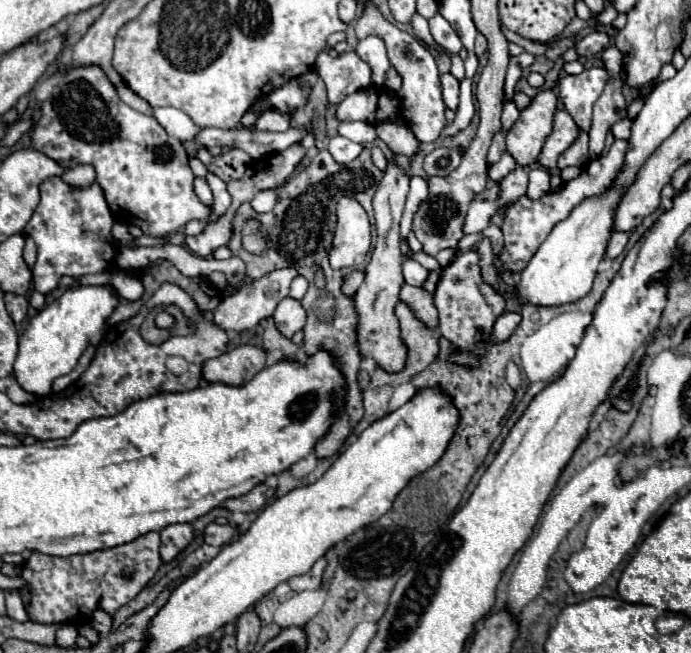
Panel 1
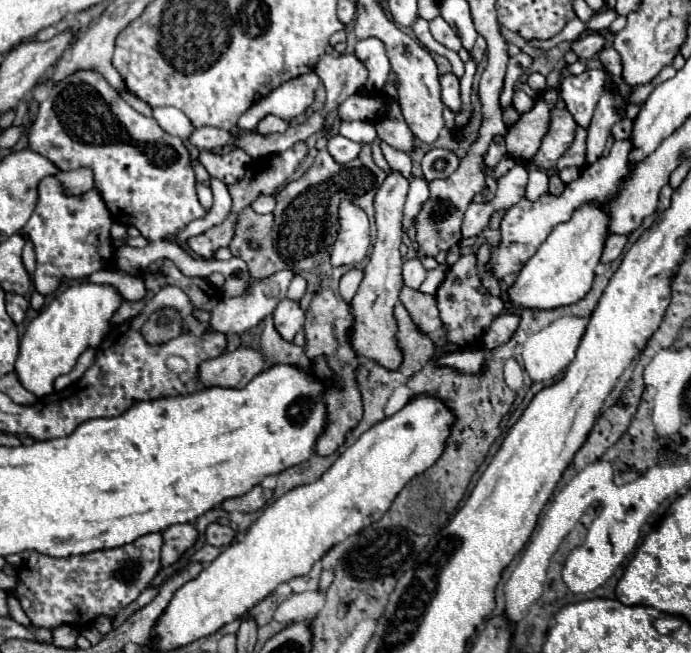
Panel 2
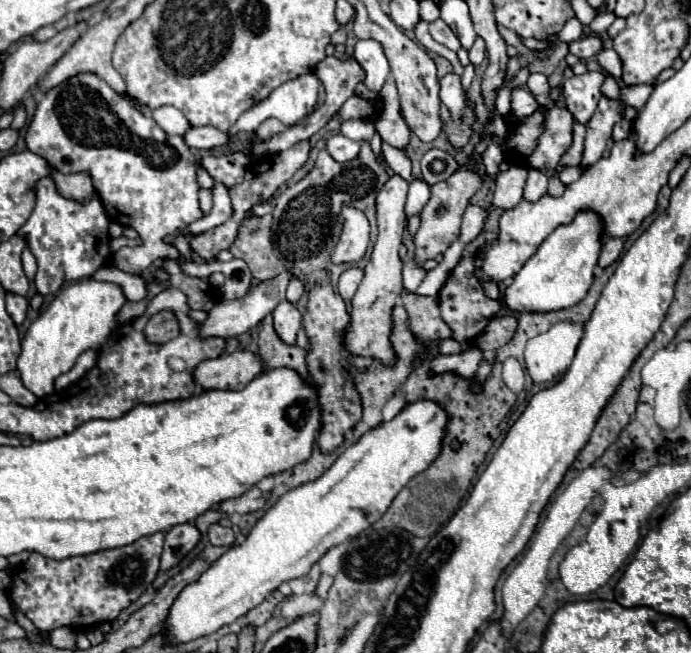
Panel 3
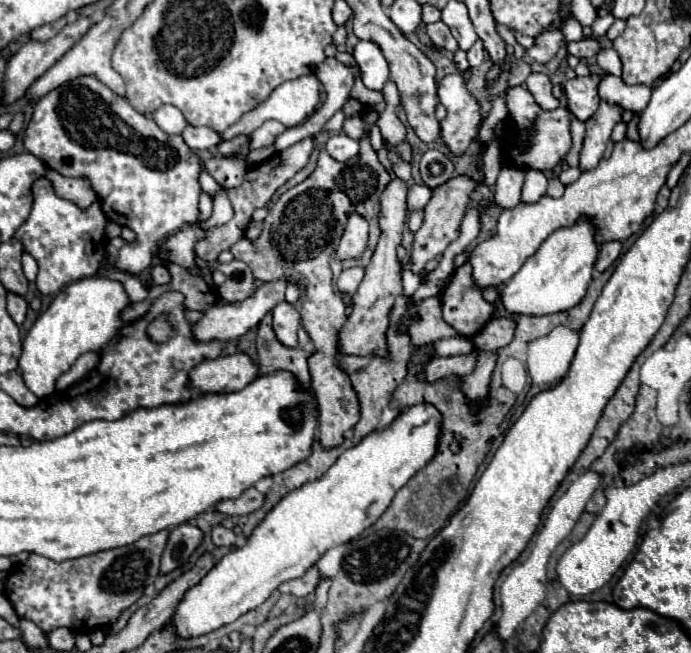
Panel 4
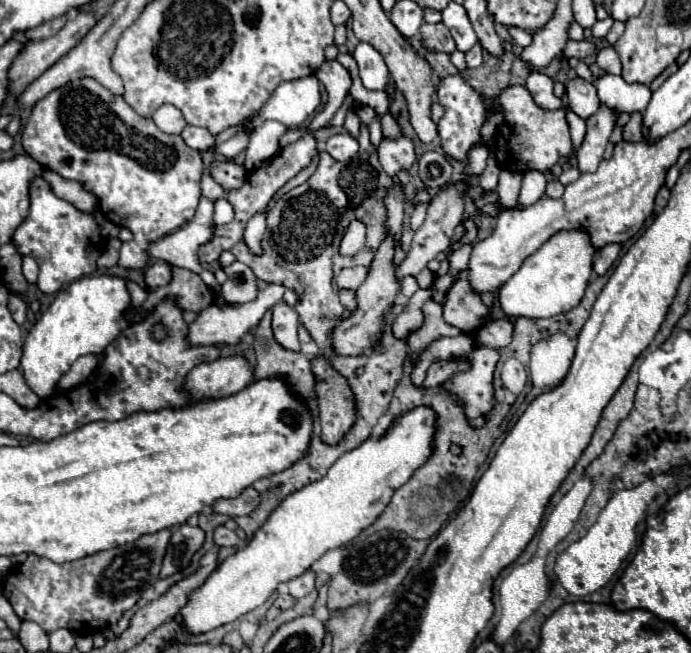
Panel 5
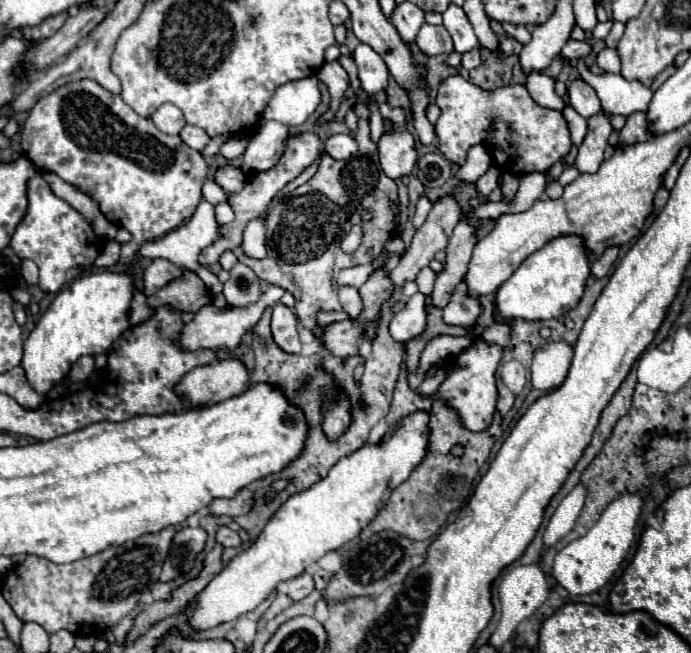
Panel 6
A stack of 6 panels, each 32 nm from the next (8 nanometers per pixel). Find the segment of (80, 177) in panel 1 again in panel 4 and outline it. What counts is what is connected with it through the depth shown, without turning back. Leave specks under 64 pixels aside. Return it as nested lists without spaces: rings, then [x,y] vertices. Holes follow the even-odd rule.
[[[48,170],[46,178],[52,182],[54,192],[60,198],[66,198],[66,200],[74,202],[82,210],[98,200],[98,196],[90,190],[90,184],[88,184],[86,178],[66,178],[66,176],[62,176],[62,174],[54,172],[54,170]]]

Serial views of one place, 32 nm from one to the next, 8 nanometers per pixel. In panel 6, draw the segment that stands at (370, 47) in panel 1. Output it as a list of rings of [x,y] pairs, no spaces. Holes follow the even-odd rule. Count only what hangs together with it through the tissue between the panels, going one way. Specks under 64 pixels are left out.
[[[360,44],[354,50],[352,58],[358,66],[358,78],[360,78],[362,90],[368,94],[382,92],[388,84],[388,68],[384,60],[368,44]]]

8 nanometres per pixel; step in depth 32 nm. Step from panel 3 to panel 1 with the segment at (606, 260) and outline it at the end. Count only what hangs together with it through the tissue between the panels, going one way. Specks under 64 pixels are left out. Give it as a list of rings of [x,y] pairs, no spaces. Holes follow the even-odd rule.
[[[612,232],[610,240],[608,240],[608,246],[606,246],[604,258],[610,258],[610,260],[618,258],[624,252],[624,246],[628,242],[628,236],[630,236],[628,232]]]

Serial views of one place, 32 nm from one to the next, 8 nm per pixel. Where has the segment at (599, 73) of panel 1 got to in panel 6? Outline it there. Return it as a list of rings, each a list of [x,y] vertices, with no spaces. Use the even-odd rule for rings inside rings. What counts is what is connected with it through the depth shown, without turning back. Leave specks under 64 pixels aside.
[[[584,80],[570,82],[568,98],[570,98],[570,106],[584,118],[590,118],[590,116],[602,112],[598,96],[594,94],[594,88],[590,84],[586,84]]]

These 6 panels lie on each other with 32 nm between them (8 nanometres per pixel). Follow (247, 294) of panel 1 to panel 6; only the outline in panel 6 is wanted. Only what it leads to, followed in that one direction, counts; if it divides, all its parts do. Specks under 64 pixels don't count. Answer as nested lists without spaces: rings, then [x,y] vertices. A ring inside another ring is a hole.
[[[270,286],[256,304],[250,304],[246,308],[216,308],[214,304],[206,304],[202,306],[202,310],[198,310],[192,318],[192,322],[188,322],[180,334],[178,334],[178,342],[182,346],[182,350],[186,352],[194,352],[194,350],[234,350],[240,344],[240,338],[244,336],[246,330],[250,330],[262,316],[266,306],[274,306],[276,302],[280,302],[280,298],[284,296],[284,290],[278,286]]]

